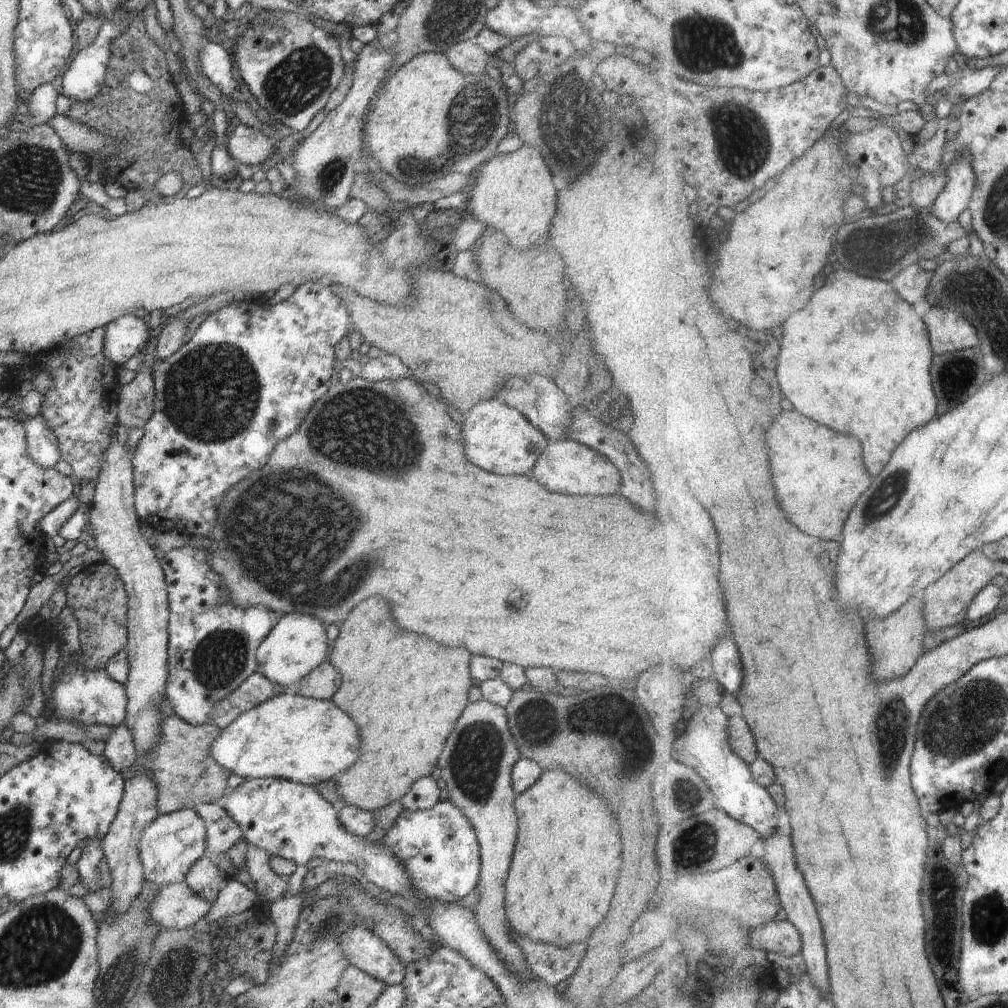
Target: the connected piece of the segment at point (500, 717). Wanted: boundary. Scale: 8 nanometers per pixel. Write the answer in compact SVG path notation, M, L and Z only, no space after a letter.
M486 700L469 703L453 727L444 744L438 766L446 782L444 797L472 824L480 848L481 868L477 890L470 903L486 940L496 954L515 970L528 978L520 948L508 938L508 922L504 912L504 882L516 843L517 818L514 810L516 795L512 790L512 766L521 755L510 734L505 708Z

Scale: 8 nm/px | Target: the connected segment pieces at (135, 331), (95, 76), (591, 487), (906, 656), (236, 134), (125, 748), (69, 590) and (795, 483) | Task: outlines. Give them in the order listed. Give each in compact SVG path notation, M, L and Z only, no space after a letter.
M126 314L105 328L104 354L119 368L131 357L143 355L151 335L146 319Z
M128 11L128 14L118 24L105 21L98 35L94 38L94 42L88 44L88 48L82 48L74 60L72 60L70 66L68 66L68 70L62 74L62 94L71 100L82 100L82 102L92 100L105 84L104 79L111 55L110 46L112 40L126 32L128 26L132 24L132 20L140 20L142 18L142 12Z
M566 440L550 442L540 452L534 466L536 468L532 470L532 476L552 492L572 494L572 496L584 496L584 494L608 496L618 492L620 488L620 476L616 466L608 462L608 458L599 455L596 450L578 442Z
M915 598L908 602L903 609L888 618L870 618L866 622L868 626L868 638L872 646L872 654L875 655L874 676L878 676L882 682L892 682L906 678L912 673L916 664L925 655L924 638L930 631L927 615L924 614L923 598Z
M245 125L236 126L229 138L226 138L226 152L239 164L248 164L252 168L261 168L261 164L272 156L273 140L257 129Z
M125 719L118 726L112 726L111 734L104 740L106 749L103 756L118 773L130 768L130 764L134 764L137 758L132 730L126 724Z
M105 562L92 564L72 578L66 588L66 607L74 613L80 627L82 659L86 670L102 670L108 660L126 649L128 596L116 568Z
M784 412L768 430L778 496L790 520L804 532L844 540L844 526L860 496L872 486L860 438L836 432L800 412Z

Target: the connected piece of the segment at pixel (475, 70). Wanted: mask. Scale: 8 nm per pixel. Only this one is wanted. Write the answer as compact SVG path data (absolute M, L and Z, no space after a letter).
M472 40L463 41L453 46L444 54L448 63L460 74L476 75L486 72L489 54Z

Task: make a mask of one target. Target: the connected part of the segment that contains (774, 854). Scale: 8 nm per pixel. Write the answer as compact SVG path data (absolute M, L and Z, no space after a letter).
M776 832L770 838L764 838L765 851L764 857L767 866L772 864L772 872L775 876L776 886L780 894L780 900L783 908L786 910L788 920L791 921L798 929L803 940L802 953L807 963L808 975L816 986L824 992L830 992L830 964L828 964L828 950L826 950L826 936L824 936L824 926L820 922L818 916L818 908L816 902L808 890L808 884L804 880L804 874L798 870L798 862L796 862L796 850L792 835L786 832Z

